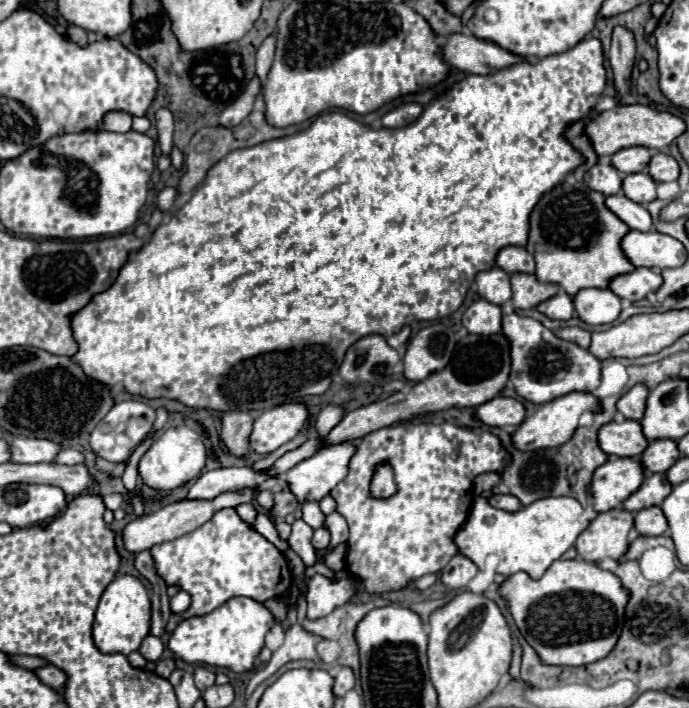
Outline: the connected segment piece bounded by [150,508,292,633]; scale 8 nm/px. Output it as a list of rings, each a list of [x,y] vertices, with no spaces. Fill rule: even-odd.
[[[234,508],[218,510],[204,526],[176,538],[176,540],[152,546],[150,554],[152,554],[152,558],[156,558],[156,574],[166,582],[166,586],[178,586],[180,590],[186,590],[192,596],[192,606],[188,612],[171,615],[166,626],[167,633],[172,633],[182,620],[186,620],[190,616],[210,614],[214,608],[218,608],[220,604],[224,604],[230,598],[246,596],[246,598],[252,598],[252,600],[264,604],[270,598],[282,596],[292,586],[292,572],[286,564],[286,556],[270,540],[266,540],[250,524],[246,524],[236,514]]]

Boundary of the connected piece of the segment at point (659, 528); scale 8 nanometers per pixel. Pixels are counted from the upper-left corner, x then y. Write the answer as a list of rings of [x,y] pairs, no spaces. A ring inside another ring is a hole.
[[[652,506],[634,514],[634,528],[642,536],[662,536],[668,532],[668,522],[662,508]]]

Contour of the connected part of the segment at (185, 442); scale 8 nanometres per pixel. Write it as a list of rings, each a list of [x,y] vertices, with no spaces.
[[[176,426],[176,428],[168,428],[150,448],[148,452],[142,456],[140,464],[138,464],[138,472],[144,480],[144,484],[148,484],[154,490],[174,490],[178,486],[184,486],[186,482],[194,480],[200,476],[200,470],[204,468],[208,458],[204,440],[200,438],[198,432],[194,432],[188,426]]]

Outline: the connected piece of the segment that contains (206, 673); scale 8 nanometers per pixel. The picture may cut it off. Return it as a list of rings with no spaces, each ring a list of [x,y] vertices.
[[[202,666],[194,670],[194,682],[196,682],[196,688],[200,692],[204,692],[206,688],[210,688],[214,684],[214,678],[216,678],[216,674],[210,672],[210,670],[206,670],[206,668],[202,668]]]

